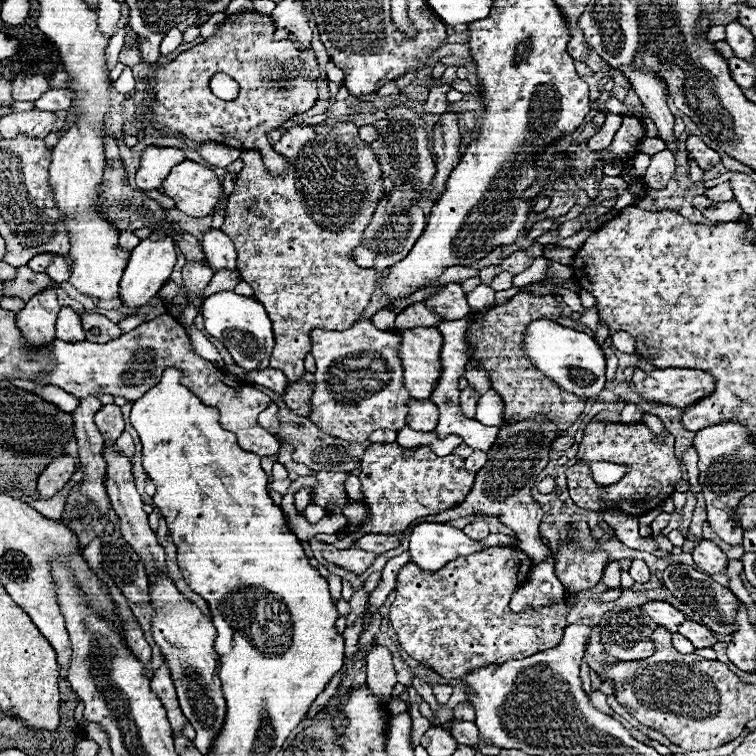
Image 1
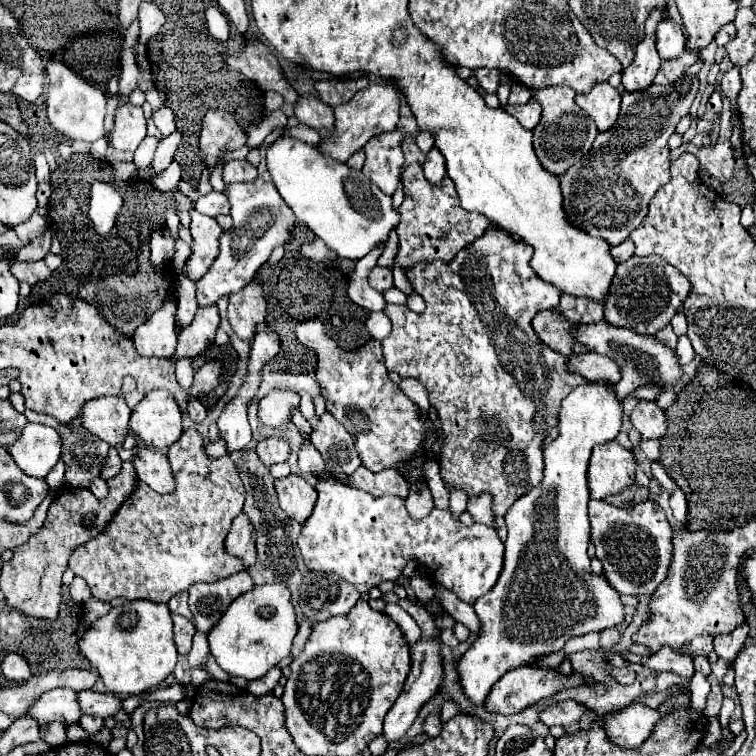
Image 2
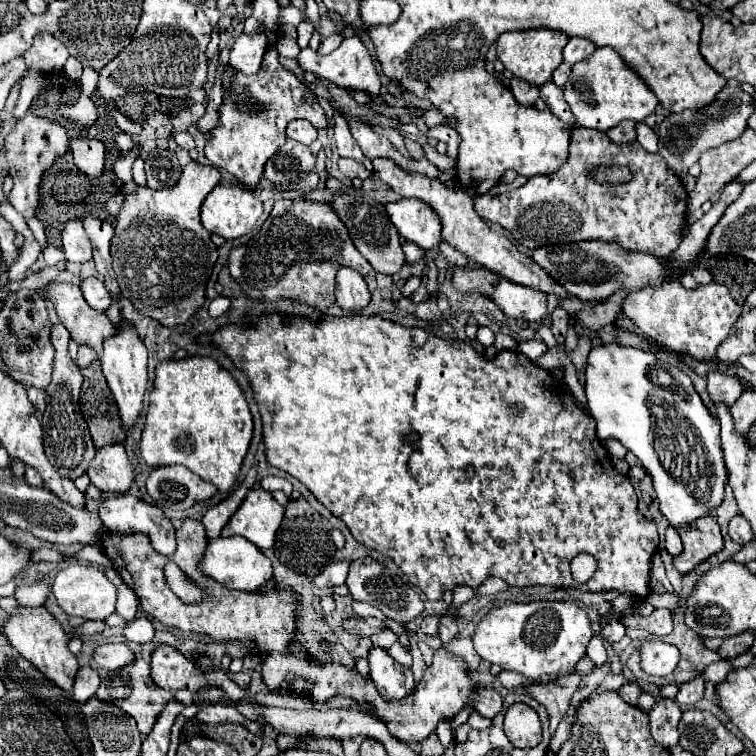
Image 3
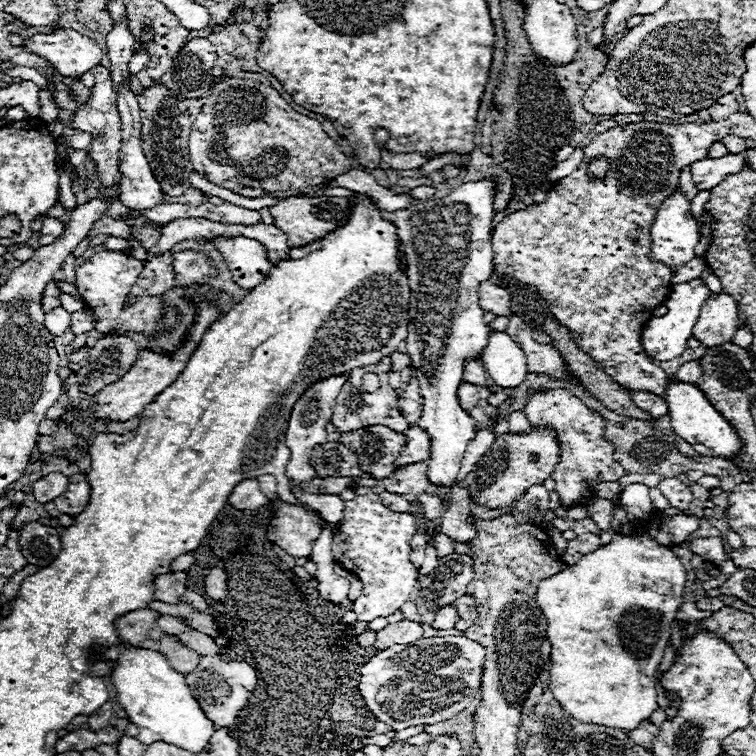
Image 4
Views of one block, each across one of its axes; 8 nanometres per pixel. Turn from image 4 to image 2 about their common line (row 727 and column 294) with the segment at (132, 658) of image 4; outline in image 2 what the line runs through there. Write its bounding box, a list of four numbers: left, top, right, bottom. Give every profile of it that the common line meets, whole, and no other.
[266,136,398,260]

